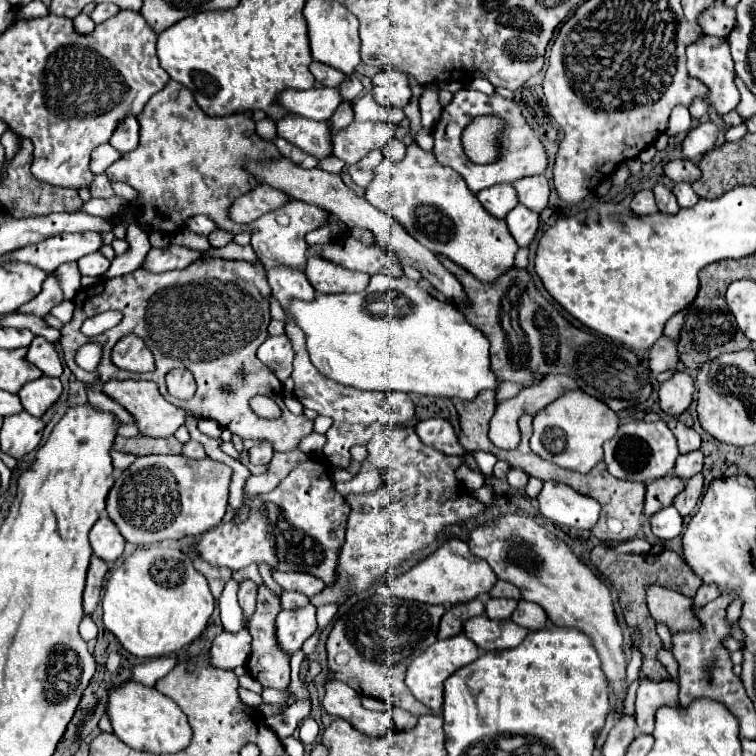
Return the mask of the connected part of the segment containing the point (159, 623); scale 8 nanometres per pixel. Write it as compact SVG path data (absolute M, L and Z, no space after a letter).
M138 547L110 573L104 593L104 625L136 657L162 657L198 639L214 611L208 581L178 549Z

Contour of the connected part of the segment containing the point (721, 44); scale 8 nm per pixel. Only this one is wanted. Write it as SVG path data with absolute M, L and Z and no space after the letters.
M702 35L698 41L690 43L686 47L686 69L688 69L690 77L698 79L700 83L704 83L708 87L708 97L696 97L688 108L693 119L700 119L707 114L710 105L720 115L736 109L736 105L740 101L740 93L738 93L738 89L734 85L736 71L734 71L734 63L732 63L730 47L728 47L726 39L712 37L712 35Z

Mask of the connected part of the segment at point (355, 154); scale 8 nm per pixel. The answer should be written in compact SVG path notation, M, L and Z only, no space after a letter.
M352 121L348 129L334 135L336 157L346 165L354 165L374 149L384 149L388 139L394 135L394 127L388 123L360 123Z

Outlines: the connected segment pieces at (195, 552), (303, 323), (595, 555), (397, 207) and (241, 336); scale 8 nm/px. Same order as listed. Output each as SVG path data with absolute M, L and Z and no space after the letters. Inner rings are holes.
M196 419L188 421L186 427L190 431L190 437L204 445L208 457L216 461L224 461L234 469L232 485L230 485L230 501L228 501L232 515L240 513L244 505L250 507L246 521L220 523L212 531L204 533L186 555L190 559L202 559L214 567L228 567L230 571L246 569L252 563L254 565L266 563L274 571L310 573L322 579L328 587L334 585L338 555L344 545L350 507L346 499L336 491L326 463L318 461L316 457L300 461L290 471L290 475L284 481L280 481L280 485L274 491L250 497L244 491L248 479L248 467L244 467L238 459L226 455L220 449L222 443L220 439L210 439L204 433L200 433L196 427Z
M372 275L370 283L364 291L360 293L328 293L328 295L316 295L312 301L302 301L302 299L292 299L288 305L288 313L290 317L296 321L296 325L304 331L306 335L306 347L310 353L310 359L314 363L314 367L326 375L332 381L338 381L342 385L350 385L356 389L364 389L364 391L402 391L402 393L418 393L418 395L430 395L430 397L458 397L458 399L472 399L476 397L476 393L484 391L484 389L496 389L498 381L490 369L490 357L488 357L488 339L478 331L472 329L472 325L468 325L468 321L464 319L464 315L450 303L444 299L436 299L436 295L428 293L430 285L428 281L420 279L420 281L410 281L406 275L394 279L388 275Z
M598 545L592 551L590 561L596 563L596 569L612 583L612 587L618 589L620 605L622 605L628 627L640 627L642 629L642 643L640 643L640 651L642 651L642 657L644 657L642 671L654 681L670 679L668 671L656 659L656 653L662 649L662 641L660 641L660 637L656 633L654 619L650 617L650 611L646 607L644 587L650 585L650 583L656 583L656 585L662 585L662 587L668 587L668 589L674 589L674 591L678 591L682 595L692 597L692 595L696 595L696 589L702 585L702 581L686 565L686 561L680 555L676 555L674 551L664 551L662 555L650 555L650 553L648 555L632 555L632 553L616 553L610 545Z
M412 141L402 161L384 157L366 189L366 199L384 213L390 213L408 229L408 233L432 253L442 253L476 279L496 281L514 265L518 245L510 235L506 221L492 217L468 189L464 177L436 161L432 151L424 151Z
M200 259L190 263L186 269L174 269L166 273L148 273L144 269L136 269L122 277L102 279L92 287L82 287L72 303L74 303L74 317L70 323L64 323L60 333L60 347L64 351L64 361L74 373L78 381L90 383L94 387L102 387L102 381L110 379L148 379L156 381L160 393L180 409L192 411L198 419L208 417L220 423L220 427L230 429L234 435L242 439L256 439L256 441L272 441L274 451L292 451L296 449L298 441L312 433L312 421L290 413L282 405L284 385L278 383L274 373L258 361L256 351L268 337L268 323L270 323L270 287L266 281L266 271L262 265L254 265L248 261L226 261L226 259ZM214 279L216 283L206 287L204 281ZM116 309L124 317L122 321L104 331L102 335L90 339L104 347L102 363L98 365L96 373L88 373L74 363L74 353L78 347L86 343L86 335L80 331L86 317ZM126 335L138 335L144 339L146 347L152 351L156 359L156 369L150 373L132 373L118 369L110 355L112 347ZM172 369L188 369L196 379L196 393L192 399L180 401L172 397L166 389L166 373ZM254 395L266 395L278 403L282 409L280 419L262 419L254 415L248 401Z

